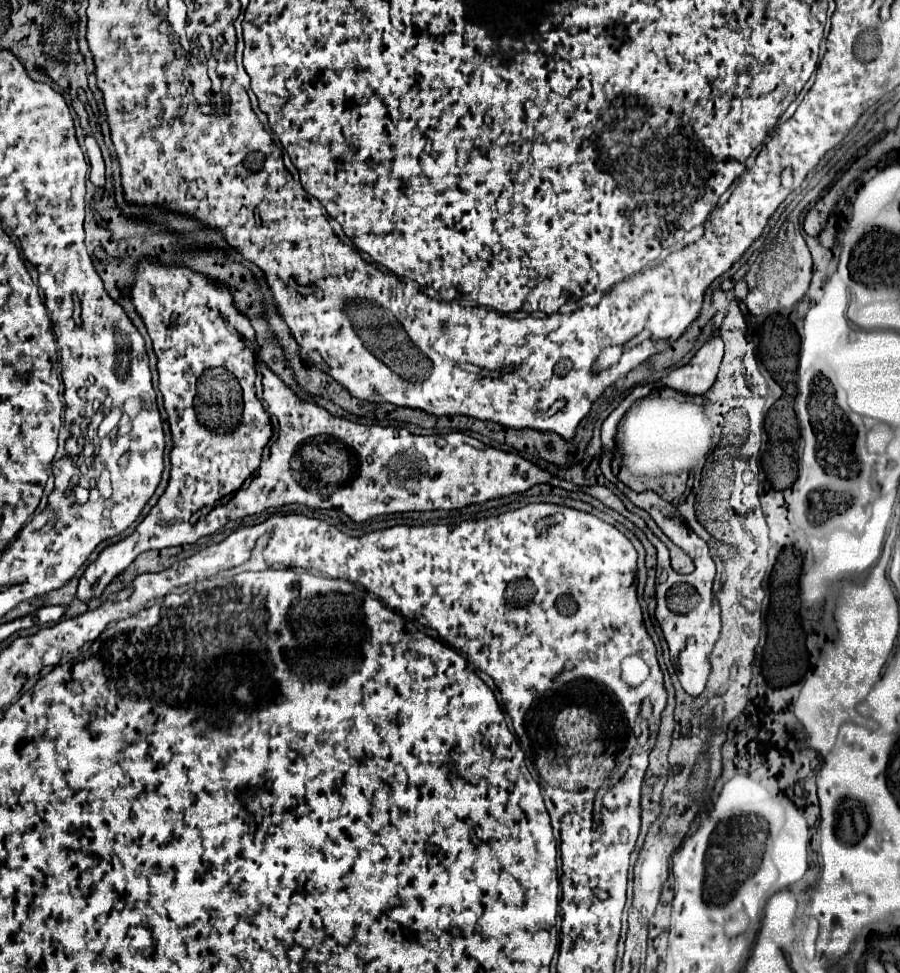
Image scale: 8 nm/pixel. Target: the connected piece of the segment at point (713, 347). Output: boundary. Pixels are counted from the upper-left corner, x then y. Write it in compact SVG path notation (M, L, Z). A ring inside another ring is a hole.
M715 337L709 343L705 343L687 365L673 369L667 377L663 377L661 385L685 395L705 395L715 383L721 357L723 341Z

